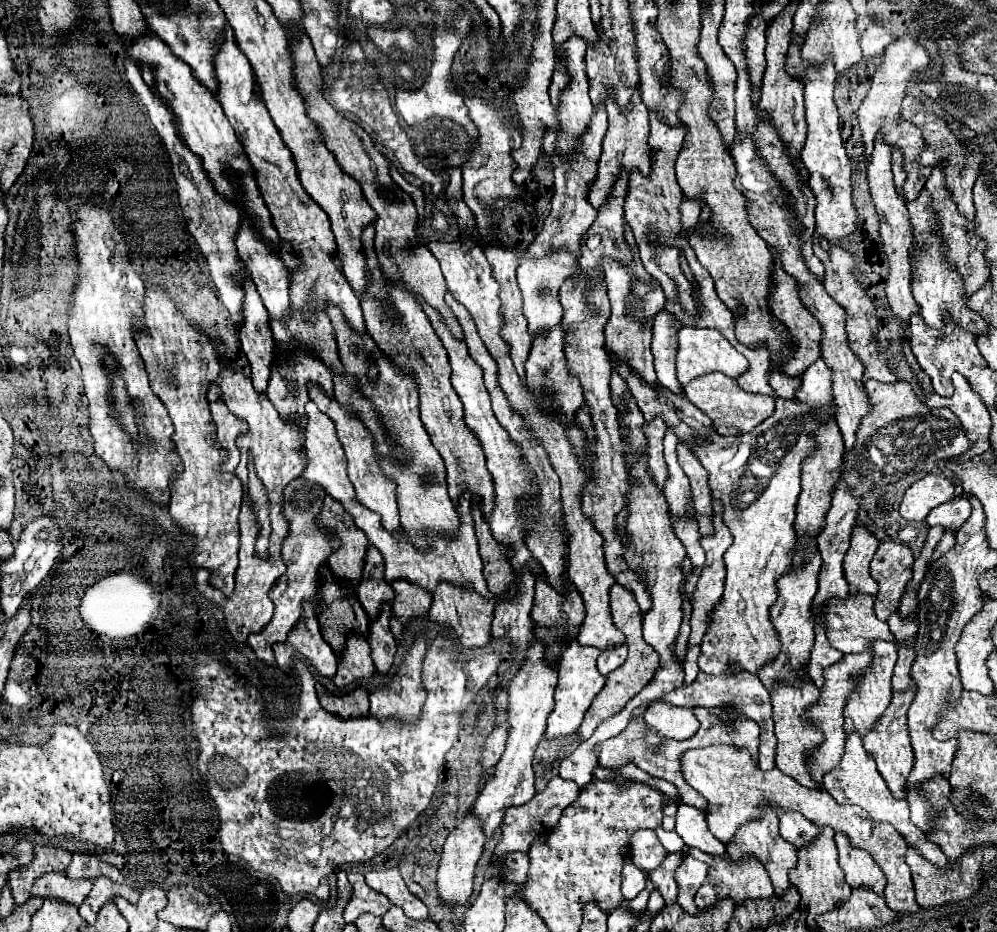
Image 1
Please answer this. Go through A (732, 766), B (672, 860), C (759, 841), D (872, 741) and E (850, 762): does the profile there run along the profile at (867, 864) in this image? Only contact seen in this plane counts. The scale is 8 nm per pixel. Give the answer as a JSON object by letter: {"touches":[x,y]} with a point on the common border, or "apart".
{"A":{"touches":[869,855]},"B":"apart","C":"apart","D":"apart","E":"apart"}

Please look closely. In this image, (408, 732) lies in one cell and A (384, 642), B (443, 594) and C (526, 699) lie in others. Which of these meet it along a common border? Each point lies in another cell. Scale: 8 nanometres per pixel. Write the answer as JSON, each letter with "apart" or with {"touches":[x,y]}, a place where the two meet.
{"A":"apart","B":{"touches":[462,646]},"C":"apart"}

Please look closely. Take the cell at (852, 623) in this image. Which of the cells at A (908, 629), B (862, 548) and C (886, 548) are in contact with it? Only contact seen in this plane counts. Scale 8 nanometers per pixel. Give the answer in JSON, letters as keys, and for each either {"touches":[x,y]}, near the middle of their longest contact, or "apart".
{"A":{"touches":[891,630]},"B":{"touches":[861,594]},"C":{"touches":[875,612]}}

